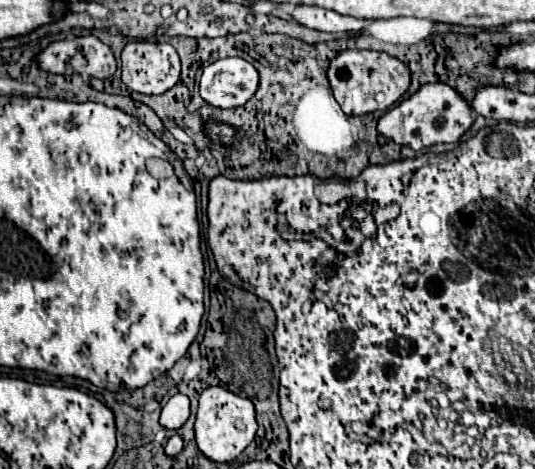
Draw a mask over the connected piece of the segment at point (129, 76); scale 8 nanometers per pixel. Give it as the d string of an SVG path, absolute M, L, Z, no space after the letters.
M131 41L125 45L121 53L121 71L123 83L129 91L137 91L143 95L161 95L175 87L179 75L179 57L177 51L167 43L153 43L153 41Z

